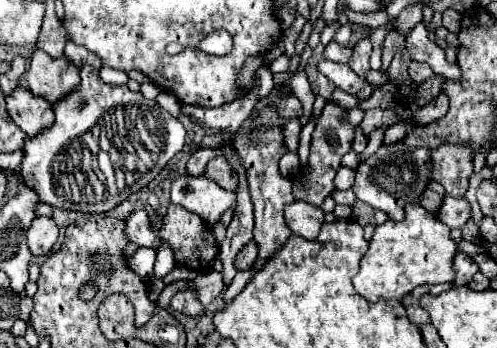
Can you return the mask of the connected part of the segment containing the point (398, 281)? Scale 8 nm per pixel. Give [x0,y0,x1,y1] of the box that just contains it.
[352,205,456,303]

